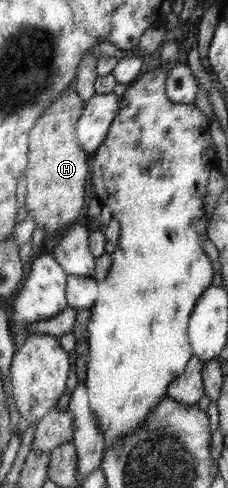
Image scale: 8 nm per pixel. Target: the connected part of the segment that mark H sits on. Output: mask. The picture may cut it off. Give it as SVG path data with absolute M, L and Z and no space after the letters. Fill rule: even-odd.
M67 86L65 92L51 101L49 108L43 112L41 119L37 121L33 131L29 133L29 168L26 169L26 204L25 208L38 228L42 228L45 238L60 232L64 226L74 224L84 208L84 196L86 196L86 180L90 174L88 156L81 148L77 140L77 122L82 117L85 101L78 93Z

